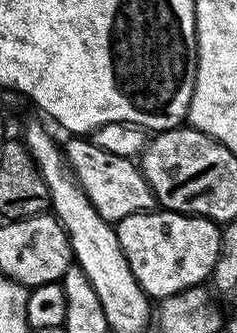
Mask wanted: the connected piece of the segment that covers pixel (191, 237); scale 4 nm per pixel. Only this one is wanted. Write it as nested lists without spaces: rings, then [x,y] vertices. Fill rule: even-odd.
[[[166,209],[138,211],[114,224],[114,228],[133,277],[152,301],[160,301],[187,287],[202,284],[218,261],[220,224],[199,215],[183,215]]]

